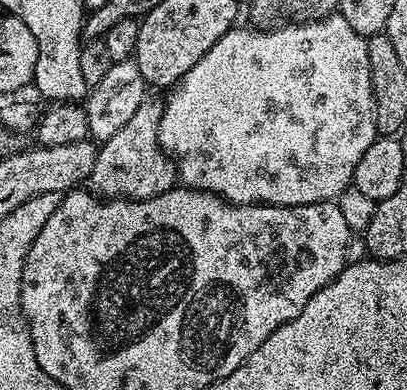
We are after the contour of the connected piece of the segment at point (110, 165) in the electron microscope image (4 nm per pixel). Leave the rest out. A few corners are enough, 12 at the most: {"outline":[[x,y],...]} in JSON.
{"outline":[[161,101],[97,147],[88,182],[139,202],[174,189]]}

